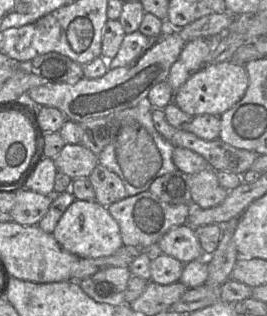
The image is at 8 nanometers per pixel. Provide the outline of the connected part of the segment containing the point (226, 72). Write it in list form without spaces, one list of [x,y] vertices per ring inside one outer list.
[[[234,60],[205,65],[194,73],[174,95],[173,102],[192,117],[198,115],[221,116],[245,95],[249,86],[248,73],[243,64]]]

